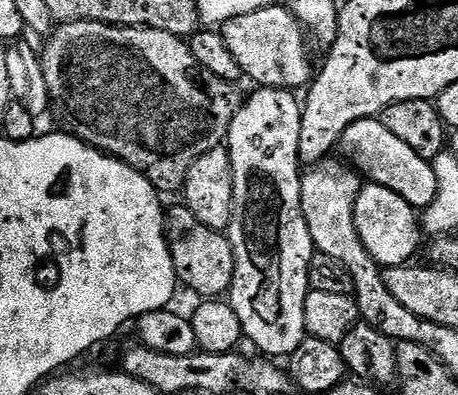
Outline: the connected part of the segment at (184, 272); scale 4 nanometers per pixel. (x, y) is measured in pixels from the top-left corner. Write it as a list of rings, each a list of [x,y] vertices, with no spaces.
[[[178,203],[169,206],[166,214],[166,242],[178,280],[185,288],[187,285],[202,299],[222,299],[229,294],[236,263],[234,248],[225,232],[204,227],[204,223],[200,223],[185,204]]]

